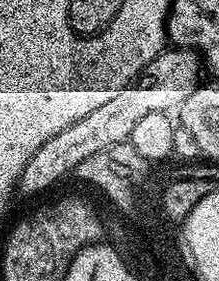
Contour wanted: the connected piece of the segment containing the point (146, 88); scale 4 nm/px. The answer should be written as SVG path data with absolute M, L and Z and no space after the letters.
M188 47L163 49L126 87L119 89L111 101L106 101L100 109L75 121L75 125L67 125L67 129L55 133L51 141L39 145L39 149L35 149L35 157L31 157L23 169L19 189L35 191L45 188L46 183L51 183L55 178L66 180L80 161L109 146L129 142L131 129L135 129L135 124L147 113L176 112L202 82L201 71L203 75L203 60L196 51Z

